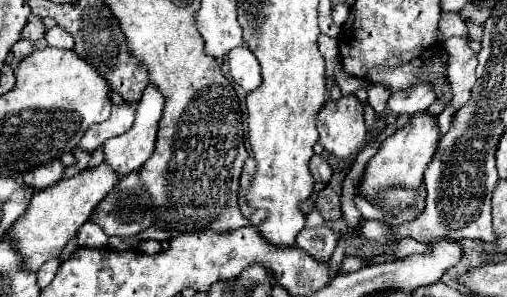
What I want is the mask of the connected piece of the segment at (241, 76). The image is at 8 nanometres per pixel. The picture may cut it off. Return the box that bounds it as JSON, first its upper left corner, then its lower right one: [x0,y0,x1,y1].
[229,47,261,91]

